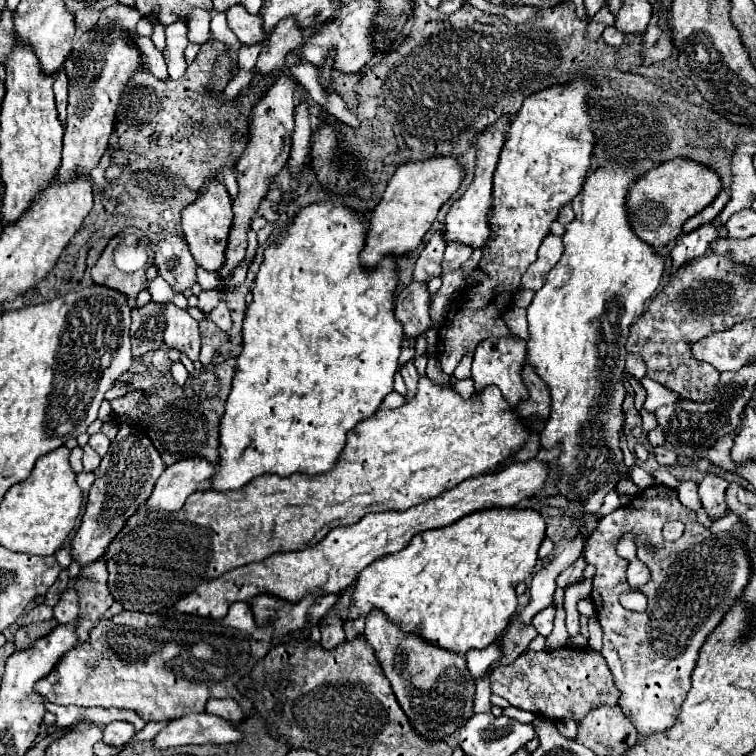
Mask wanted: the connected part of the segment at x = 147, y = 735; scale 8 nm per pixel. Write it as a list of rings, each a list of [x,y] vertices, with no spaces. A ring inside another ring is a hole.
[[[162,721],[162,723],[146,723],[146,727],[144,729],[140,729],[124,747],[128,747],[128,745],[134,745],[134,743],[144,743],[144,741],[150,741],[162,727],[164,727],[164,723],[166,721]]]

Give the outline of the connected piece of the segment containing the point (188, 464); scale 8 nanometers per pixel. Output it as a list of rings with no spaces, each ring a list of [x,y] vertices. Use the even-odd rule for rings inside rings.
[[[204,459],[178,461],[160,475],[150,499],[146,501],[148,511],[178,511],[182,509],[188,495],[192,495],[202,481],[214,475],[214,467]]]

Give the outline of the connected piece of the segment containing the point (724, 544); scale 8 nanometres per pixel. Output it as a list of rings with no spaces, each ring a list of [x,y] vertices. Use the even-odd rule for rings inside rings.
[[[652,485],[652,487],[646,487],[642,493],[638,493],[630,503],[638,503],[638,505],[620,507],[600,521],[598,529],[594,531],[594,535],[590,535],[586,543],[584,555],[586,555],[586,561],[596,567],[590,599],[596,607],[596,615],[604,631],[602,653],[614,675],[614,683],[620,691],[618,705],[626,711],[626,715],[638,727],[638,733],[646,737],[654,731],[666,731],[674,725],[674,719],[680,713],[680,705],[688,695],[688,689],[692,683],[692,671],[696,667],[700,649],[706,643],[708,635],[722,623],[722,619],[732,609],[732,605],[736,605],[738,599],[742,597],[752,577],[752,559],[746,549],[746,543],[742,539],[736,539],[730,531],[714,535],[708,527],[700,525],[696,519],[696,513],[686,509],[680,503],[676,489],[670,489],[664,485]],[[666,521],[682,521],[686,525],[686,531],[678,541],[666,541],[662,537],[662,527]],[[628,531],[634,531],[638,535],[638,541],[636,541],[638,559],[652,571],[652,579],[644,587],[640,587],[640,591],[648,599],[648,607],[642,613],[628,611],[618,601],[620,593],[630,591],[630,585],[626,583],[628,561],[618,557],[614,553],[614,547],[616,547],[616,541]]]

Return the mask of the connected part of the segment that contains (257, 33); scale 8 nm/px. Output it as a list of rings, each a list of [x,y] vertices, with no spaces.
[[[242,3],[228,7],[226,17],[228,17],[228,27],[236,33],[236,37],[244,45],[254,45],[254,43],[260,43],[266,39],[266,35],[262,35],[260,19],[250,15]]]

